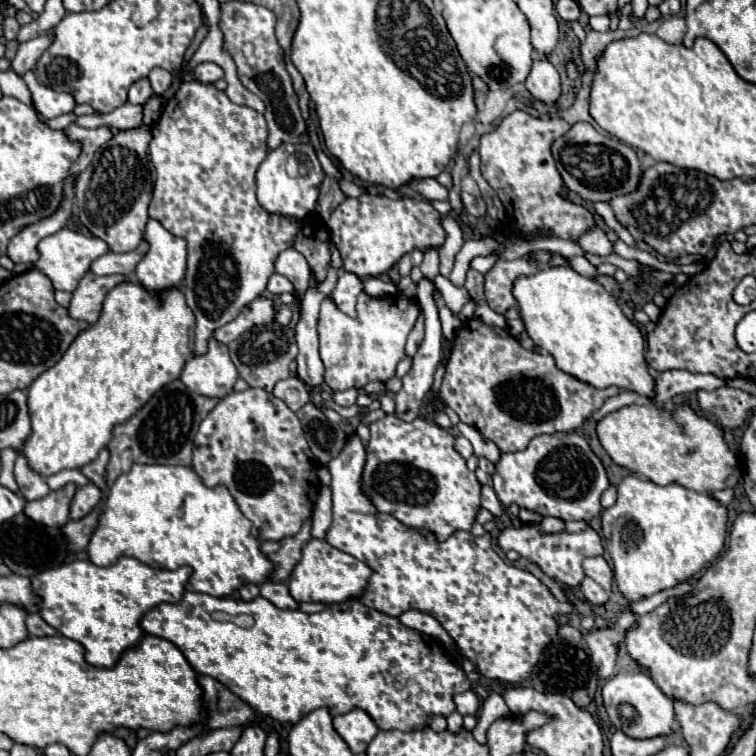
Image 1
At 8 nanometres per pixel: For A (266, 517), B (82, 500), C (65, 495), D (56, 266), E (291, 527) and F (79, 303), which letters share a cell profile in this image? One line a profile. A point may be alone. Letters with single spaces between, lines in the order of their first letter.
A E
B
C
D
F

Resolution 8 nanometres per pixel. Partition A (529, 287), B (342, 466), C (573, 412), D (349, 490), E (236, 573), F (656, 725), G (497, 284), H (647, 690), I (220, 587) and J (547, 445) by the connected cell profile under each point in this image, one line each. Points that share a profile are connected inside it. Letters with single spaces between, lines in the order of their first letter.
A
B D
C
E I
F H
G
J

